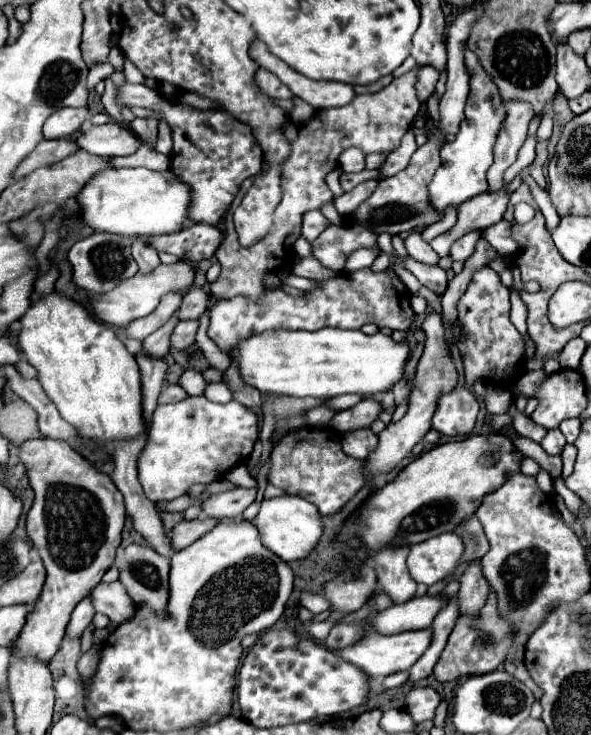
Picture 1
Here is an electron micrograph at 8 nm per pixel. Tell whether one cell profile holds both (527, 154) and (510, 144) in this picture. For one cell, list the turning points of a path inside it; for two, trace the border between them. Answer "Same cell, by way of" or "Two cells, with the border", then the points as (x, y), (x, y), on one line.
Two cells, with the border (503, 186), (504, 173), (516, 162), (520, 149), (524, 146), (524, 143), (526, 142), (526, 139), (528, 137)

